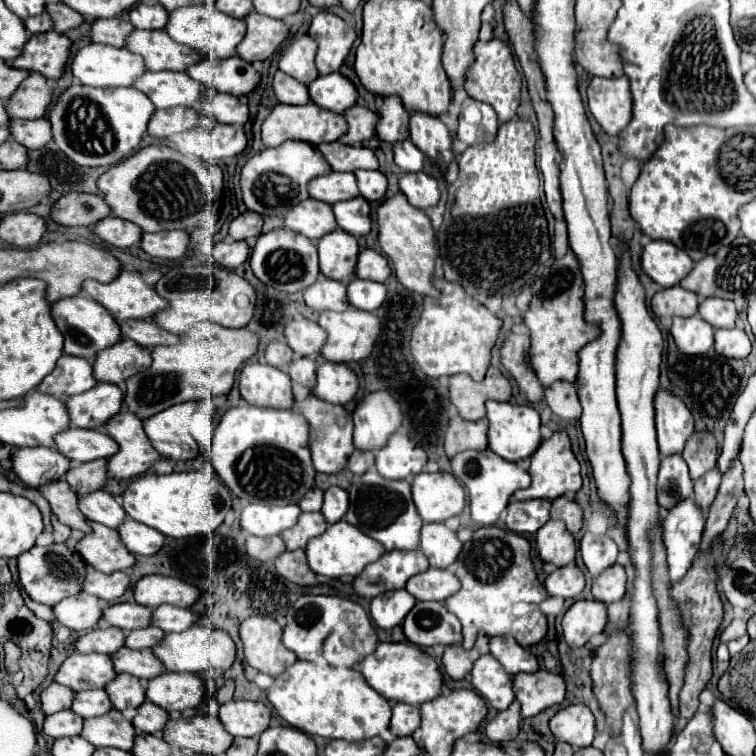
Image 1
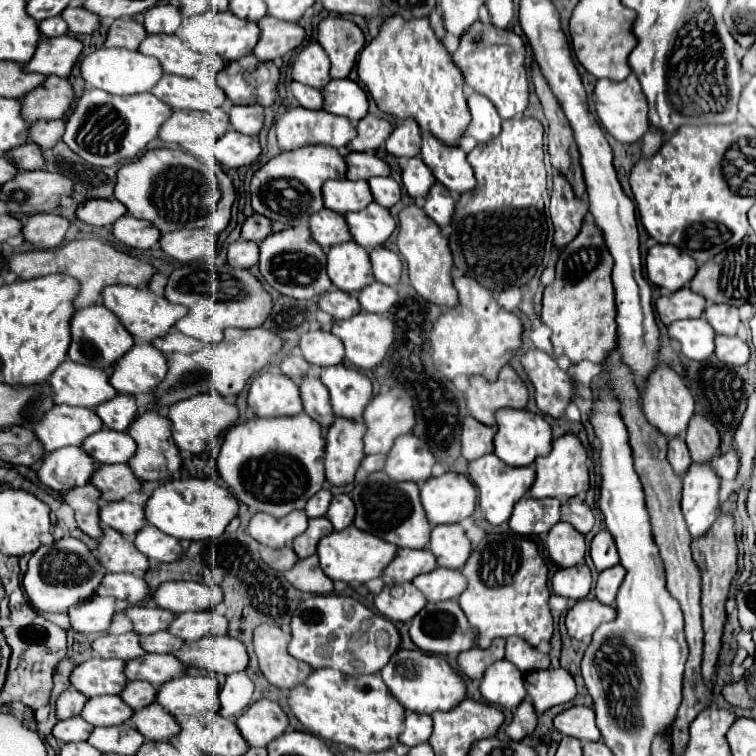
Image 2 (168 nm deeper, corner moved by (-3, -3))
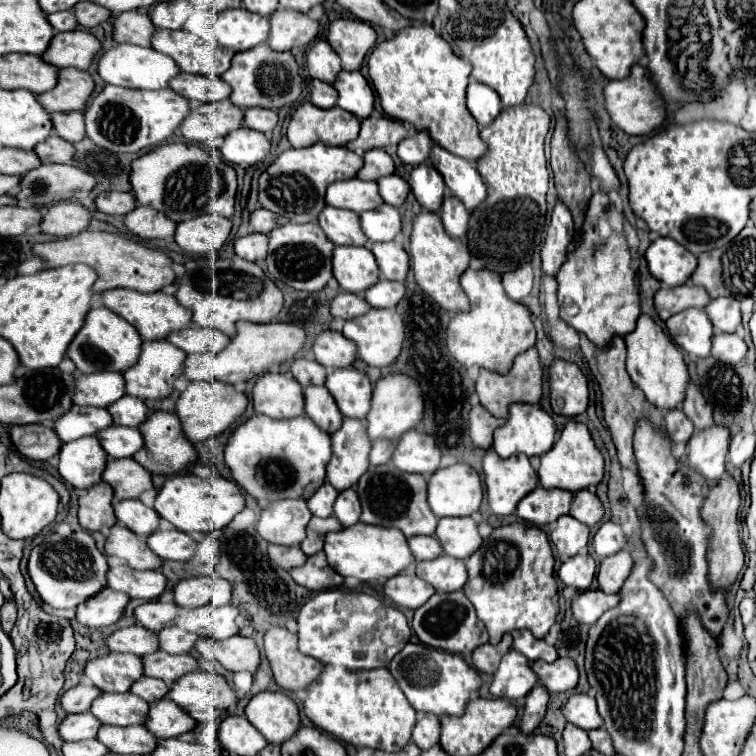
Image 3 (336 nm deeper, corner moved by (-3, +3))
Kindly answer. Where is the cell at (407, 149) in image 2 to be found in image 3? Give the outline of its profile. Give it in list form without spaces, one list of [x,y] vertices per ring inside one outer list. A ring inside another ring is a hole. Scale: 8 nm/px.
[[[420,130],[398,144],[398,158],[406,164],[416,166],[416,164],[428,160],[430,148],[432,148],[432,140],[430,140],[428,132]]]

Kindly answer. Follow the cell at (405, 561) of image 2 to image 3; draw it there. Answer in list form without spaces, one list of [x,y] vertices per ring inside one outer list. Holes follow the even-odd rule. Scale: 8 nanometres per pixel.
[[[412,536],[412,538],[408,538],[408,546],[410,546],[416,562],[434,560],[442,554],[442,548],[440,548],[440,542],[436,540],[436,536]]]

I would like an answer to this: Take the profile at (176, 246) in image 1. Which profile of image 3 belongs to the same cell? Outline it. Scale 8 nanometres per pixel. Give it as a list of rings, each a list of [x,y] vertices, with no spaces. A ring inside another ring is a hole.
[[[198,216],[176,226],[176,244],[190,254],[218,252],[228,240],[232,222],[222,216]]]

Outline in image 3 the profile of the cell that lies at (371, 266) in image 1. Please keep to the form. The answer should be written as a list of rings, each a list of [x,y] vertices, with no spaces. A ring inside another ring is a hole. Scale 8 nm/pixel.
[[[376,242],[372,246],[372,254],[380,266],[380,272],[386,280],[404,282],[408,274],[408,254],[398,242]]]

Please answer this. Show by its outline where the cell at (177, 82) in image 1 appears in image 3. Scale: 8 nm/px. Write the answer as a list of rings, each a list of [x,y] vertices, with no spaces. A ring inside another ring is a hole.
[[[178,72],[168,86],[174,92],[180,92],[186,100],[196,100],[196,102],[220,102],[230,96],[228,84],[224,84],[222,78],[206,78],[206,76],[196,76],[196,74],[184,74]]]

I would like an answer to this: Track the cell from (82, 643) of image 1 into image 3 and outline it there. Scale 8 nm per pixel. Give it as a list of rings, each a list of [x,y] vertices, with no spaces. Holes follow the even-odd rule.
[[[138,623],[112,632],[106,638],[106,646],[112,652],[130,652],[130,654],[136,654],[140,658],[158,650],[156,634],[146,630],[146,628]]]

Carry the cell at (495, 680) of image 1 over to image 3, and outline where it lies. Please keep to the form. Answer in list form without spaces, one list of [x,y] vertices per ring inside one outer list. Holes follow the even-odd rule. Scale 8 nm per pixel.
[[[510,650],[502,656],[500,666],[494,672],[490,694],[494,698],[520,700],[536,686],[536,682],[536,674],[530,670],[528,660],[520,652]]]

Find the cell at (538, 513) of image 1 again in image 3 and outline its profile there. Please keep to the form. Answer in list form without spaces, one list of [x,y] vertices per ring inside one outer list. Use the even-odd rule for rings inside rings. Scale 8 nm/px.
[[[536,486],[530,494],[526,494],[518,506],[516,514],[518,518],[532,522],[536,526],[544,526],[554,522],[558,516],[568,514],[570,502],[572,502],[572,492],[560,492],[560,490],[546,490]]]

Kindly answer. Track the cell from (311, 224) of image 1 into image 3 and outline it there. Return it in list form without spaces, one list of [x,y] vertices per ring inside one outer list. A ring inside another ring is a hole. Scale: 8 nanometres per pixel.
[[[326,206],[318,216],[318,224],[328,240],[332,240],[334,244],[366,244],[364,234],[360,232],[360,220],[356,212]]]

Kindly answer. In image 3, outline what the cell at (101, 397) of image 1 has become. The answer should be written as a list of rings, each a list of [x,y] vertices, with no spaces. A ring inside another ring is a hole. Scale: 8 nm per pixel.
[[[124,394],[120,400],[110,404],[106,410],[112,414],[114,424],[132,426],[132,428],[138,428],[140,422],[144,422],[144,418],[148,414],[148,408],[146,408],[144,400],[140,400],[136,396],[130,396],[130,394]]]

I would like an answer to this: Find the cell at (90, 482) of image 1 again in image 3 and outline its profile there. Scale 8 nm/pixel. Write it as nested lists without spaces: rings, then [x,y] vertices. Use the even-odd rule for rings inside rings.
[[[108,458],[102,480],[112,486],[118,500],[138,498],[144,490],[152,488],[150,472],[144,470],[134,458]]]

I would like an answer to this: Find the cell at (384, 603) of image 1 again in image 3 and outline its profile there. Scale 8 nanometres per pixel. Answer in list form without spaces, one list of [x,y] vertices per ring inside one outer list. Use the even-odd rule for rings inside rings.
[[[394,576],[386,580],[384,594],[400,608],[420,608],[436,590],[418,576]]]

